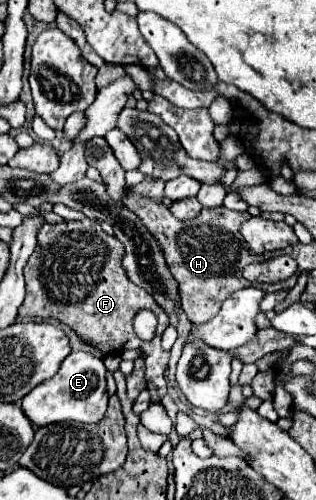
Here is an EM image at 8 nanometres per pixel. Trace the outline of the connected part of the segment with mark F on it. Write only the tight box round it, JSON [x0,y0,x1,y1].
[19,219,169,399]

